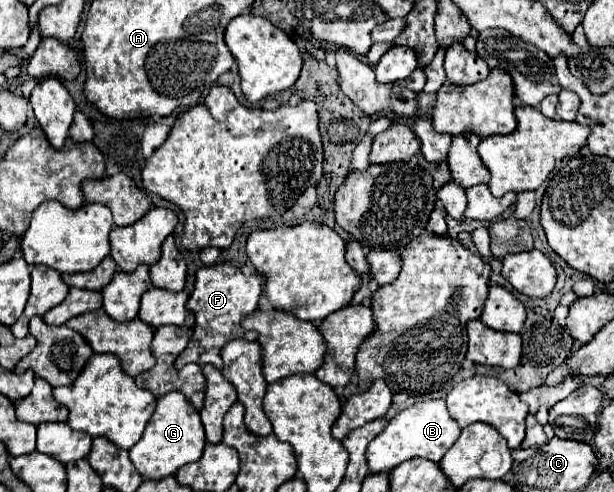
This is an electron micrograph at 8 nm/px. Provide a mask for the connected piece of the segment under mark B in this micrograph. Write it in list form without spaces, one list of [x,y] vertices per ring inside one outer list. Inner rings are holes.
[[[444,399],[414,403],[412,407],[400,411],[396,417],[392,417],[388,421],[386,429],[368,445],[366,459],[368,459],[370,473],[390,471],[396,465],[412,459],[412,457],[426,457],[430,461],[440,461],[458,437],[460,437],[460,425],[450,417]]]

